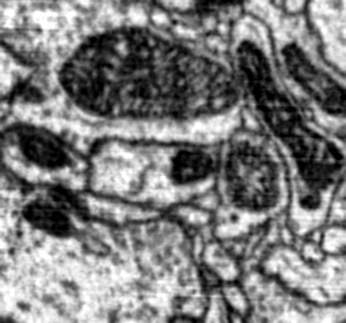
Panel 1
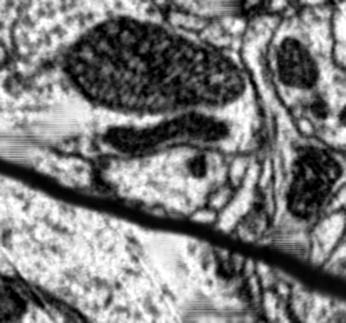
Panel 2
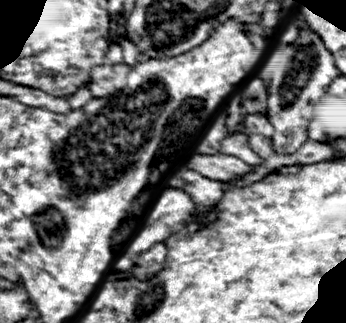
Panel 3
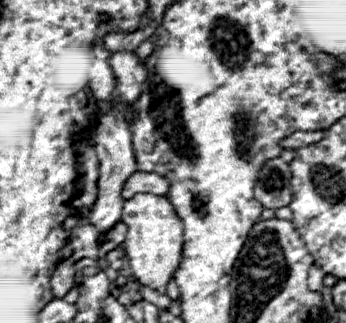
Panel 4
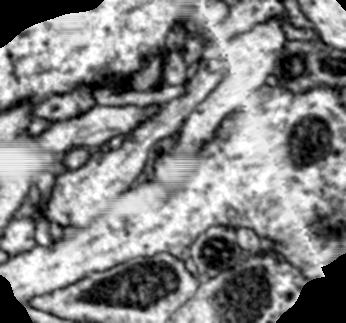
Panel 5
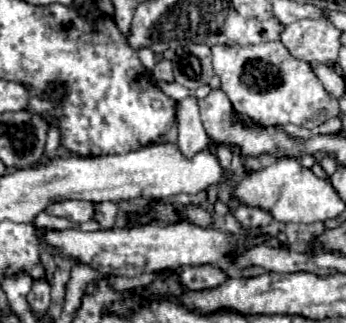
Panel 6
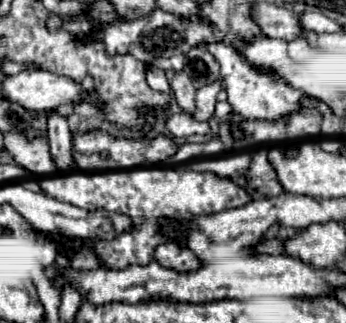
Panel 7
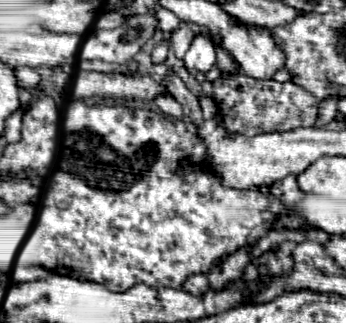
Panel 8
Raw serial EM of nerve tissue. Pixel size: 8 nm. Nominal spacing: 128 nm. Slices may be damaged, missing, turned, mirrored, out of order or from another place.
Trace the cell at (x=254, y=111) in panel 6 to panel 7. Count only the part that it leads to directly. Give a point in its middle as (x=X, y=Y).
(x=255, y=95)

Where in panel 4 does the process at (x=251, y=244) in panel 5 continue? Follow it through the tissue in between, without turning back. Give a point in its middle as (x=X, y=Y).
(x=295, y=141)

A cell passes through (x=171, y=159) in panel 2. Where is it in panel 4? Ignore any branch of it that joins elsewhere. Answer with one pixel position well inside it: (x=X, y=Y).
(x=154, y=244)

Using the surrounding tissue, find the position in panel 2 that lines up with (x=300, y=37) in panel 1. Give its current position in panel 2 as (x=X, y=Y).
(x=300, y=33)

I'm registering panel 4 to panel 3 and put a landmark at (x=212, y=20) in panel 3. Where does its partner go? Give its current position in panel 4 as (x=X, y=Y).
(x=234, y=303)

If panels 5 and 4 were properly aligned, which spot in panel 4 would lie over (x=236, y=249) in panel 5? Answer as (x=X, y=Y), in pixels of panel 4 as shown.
(x=276, y=162)

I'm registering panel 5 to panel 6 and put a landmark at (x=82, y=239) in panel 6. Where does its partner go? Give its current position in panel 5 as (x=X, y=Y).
(x=204, y=48)

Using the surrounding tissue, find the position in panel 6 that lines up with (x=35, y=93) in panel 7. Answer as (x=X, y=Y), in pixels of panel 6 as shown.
(x=26, y=97)

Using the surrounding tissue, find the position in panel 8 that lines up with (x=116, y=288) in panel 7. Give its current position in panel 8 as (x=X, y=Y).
(x=126, y=302)

